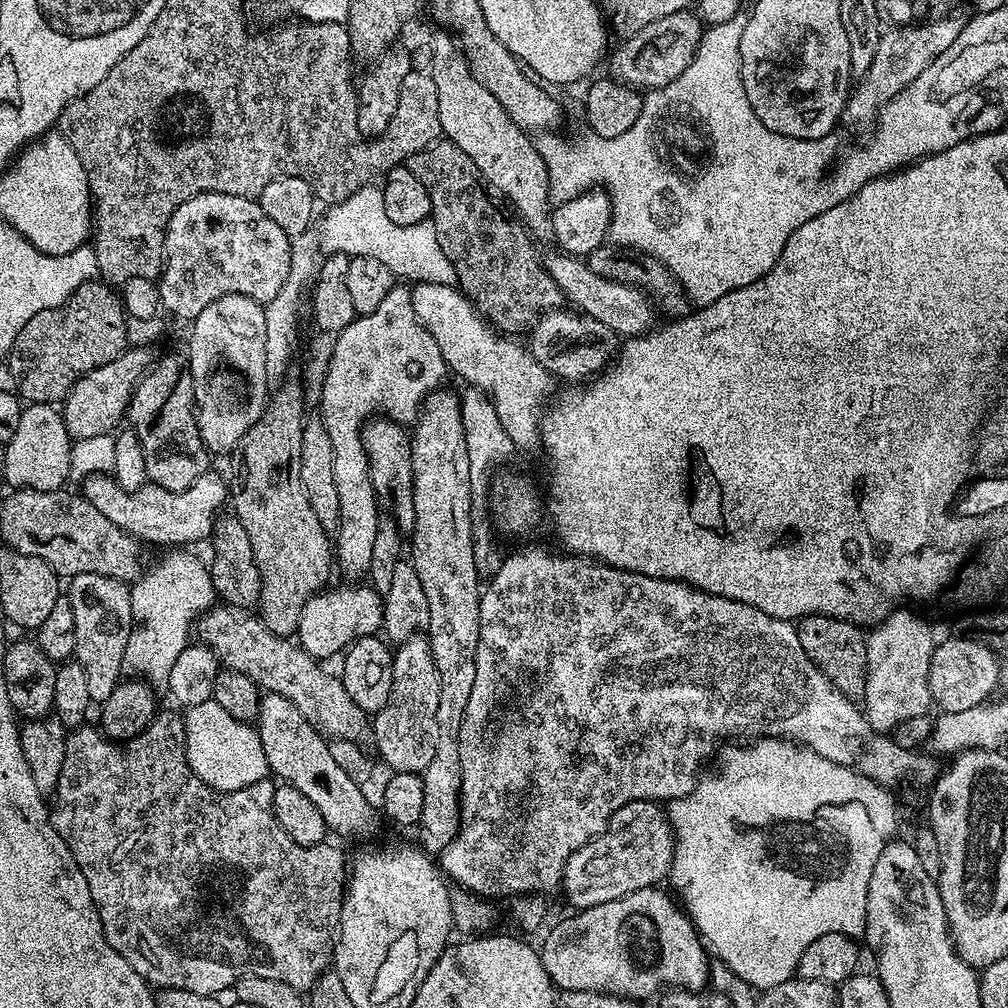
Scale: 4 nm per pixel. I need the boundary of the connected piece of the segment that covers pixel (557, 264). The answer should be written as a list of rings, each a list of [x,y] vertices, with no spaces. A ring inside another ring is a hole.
[[[552,250],[549,256],[543,257],[543,261],[544,269],[554,278],[565,301],[584,315],[602,322],[602,326],[610,326],[610,330],[615,332],[617,337],[642,336],[653,327],[654,305],[649,296],[639,288],[602,278],[602,274],[594,274],[594,270],[590,270],[590,266],[581,257],[569,256],[559,250]]]

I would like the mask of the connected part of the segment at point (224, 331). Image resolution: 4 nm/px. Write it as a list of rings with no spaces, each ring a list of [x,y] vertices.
[[[231,292],[210,302],[210,306],[206,306],[206,310],[202,310],[202,314],[198,314],[190,322],[192,333],[188,336],[186,363],[192,375],[196,425],[204,447],[208,449],[209,453],[231,453],[246,434],[246,430],[263,416],[270,399],[270,388],[268,392],[270,373],[266,362],[266,314],[264,310],[265,305],[260,301],[237,292]]]

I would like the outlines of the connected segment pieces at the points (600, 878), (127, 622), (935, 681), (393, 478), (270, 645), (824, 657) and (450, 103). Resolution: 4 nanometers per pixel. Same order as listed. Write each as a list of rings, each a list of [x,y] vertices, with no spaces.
[[[657,801],[626,802],[626,806],[614,810],[601,836],[588,840],[586,846],[570,854],[560,880],[562,893],[573,904],[571,907],[579,910],[659,885],[672,865],[675,841],[667,813]]]
[[[78,574],[67,581],[66,598],[70,602],[70,610],[74,610],[75,659],[80,661],[82,670],[86,670],[86,683],[90,690],[90,698],[94,702],[102,702],[110,698],[110,694],[114,694],[117,684],[122,679],[126,642],[134,631],[132,594],[129,585],[123,580],[115,580],[106,574]]]
[[[947,638],[935,645],[930,658],[928,685],[932,703],[940,712],[970,710],[970,706],[985,703],[998,688],[998,670],[1000,661],[997,653],[991,652],[973,640]]]
[[[373,418],[364,425],[360,433],[368,455],[370,482],[376,491],[377,501],[383,505],[387,515],[391,516],[401,533],[412,533],[414,530],[414,474],[412,473],[412,438],[409,429],[403,424],[397,424],[395,420]]]
[[[213,606],[198,621],[198,636],[226,668],[246,674],[264,692],[282,694],[290,698],[298,710],[325,737],[348,743],[363,742],[370,736],[370,716],[346,694],[346,686],[339,675],[331,676],[319,659],[309,655],[291,639],[274,634],[260,620],[259,615],[231,606]]]
[[[806,616],[796,624],[796,633],[806,658],[810,658],[816,663],[816,669],[830,681],[837,692],[864,693],[868,673],[866,636],[857,625],[833,616]]]
[[[443,35],[432,40],[432,68],[430,67],[430,75],[438,90],[441,133],[453,140],[464,153],[470,154],[470,158],[474,158],[474,166],[482,170],[485,181],[509,205],[512,203],[516,207],[515,215],[537,241],[551,241],[552,213],[548,194],[548,171],[546,162],[536,148],[536,140],[519,128],[510,118],[510,114],[502,110],[502,102],[498,102],[498,98],[494,98],[494,94],[490,94],[490,90],[486,90],[486,86],[482,86],[478,78],[474,78],[459,43],[451,35]]]

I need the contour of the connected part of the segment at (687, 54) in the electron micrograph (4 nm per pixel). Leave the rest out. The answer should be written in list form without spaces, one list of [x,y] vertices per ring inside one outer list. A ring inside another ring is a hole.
[[[685,10],[674,14],[666,14],[666,18],[658,18],[658,22],[650,22],[646,26],[642,26],[642,30],[638,30],[633,36],[621,39],[619,41],[620,45],[617,48],[615,45],[611,49],[611,79],[618,80],[621,84],[628,84],[637,90],[655,90],[666,86],[670,82],[674,82],[674,78],[678,78],[678,74],[682,74],[682,70],[686,70],[686,66],[690,66],[690,62],[700,50],[701,35],[702,21],[695,11]]]

